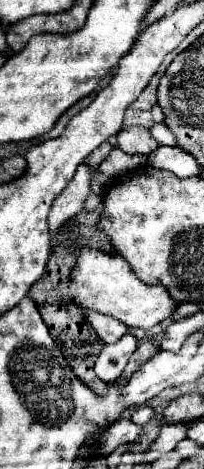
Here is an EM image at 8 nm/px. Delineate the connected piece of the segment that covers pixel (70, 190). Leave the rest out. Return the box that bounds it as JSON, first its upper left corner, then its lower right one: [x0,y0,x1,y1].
[48,165,90,233]

